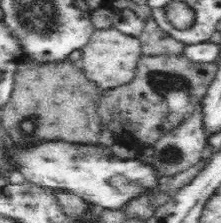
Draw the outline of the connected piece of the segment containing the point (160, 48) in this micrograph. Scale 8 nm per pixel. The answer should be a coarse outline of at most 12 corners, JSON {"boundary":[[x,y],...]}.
{"boundary":[[154,16],[138,39],[145,55],[183,55],[187,44]]}

